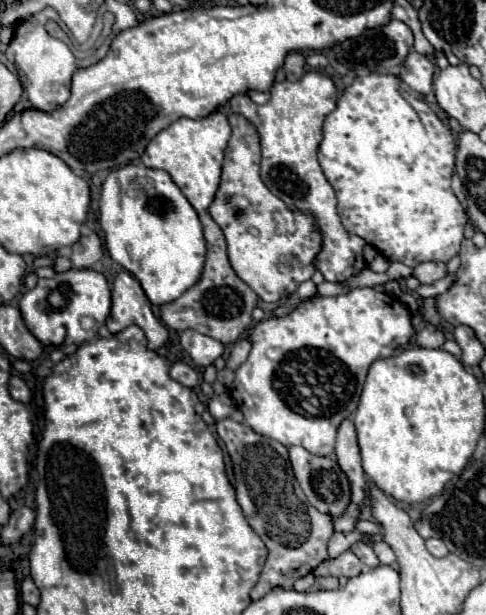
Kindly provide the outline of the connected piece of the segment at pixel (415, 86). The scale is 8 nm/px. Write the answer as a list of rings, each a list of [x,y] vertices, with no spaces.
[[[411,50],[405,58],[405,62],[401,64],[399,78],[411,90],[415,90],[419,94],[429,94],[431,84],[433,84],[433,72],[435,72],[435,66],[427,60],[427,56]]]

